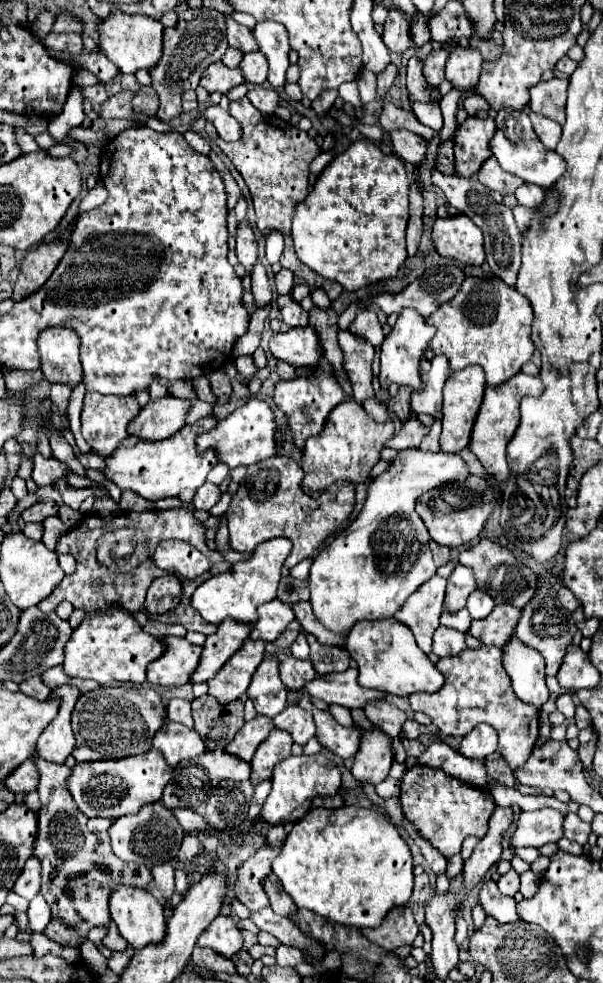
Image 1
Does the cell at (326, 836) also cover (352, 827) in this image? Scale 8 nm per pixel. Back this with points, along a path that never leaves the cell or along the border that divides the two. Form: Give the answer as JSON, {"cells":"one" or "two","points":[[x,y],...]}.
{"cells":"one","points":[[337,842]]}

